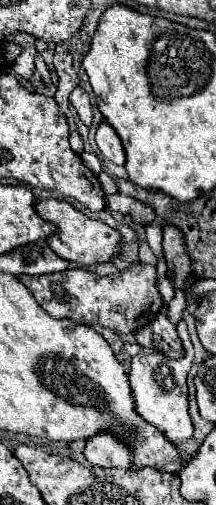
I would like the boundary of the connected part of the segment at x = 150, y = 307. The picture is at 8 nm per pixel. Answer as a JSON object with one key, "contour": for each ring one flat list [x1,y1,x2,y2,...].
{"contour":[[131,265,117,277,99,277,87,269,67,269,39,277,23,275,21,283,31,291,43,311,57,319,71,319,83,325,101,325,119,335,131,335,149,325,161,311,163,299,157,289,157,271,153,265]]}

